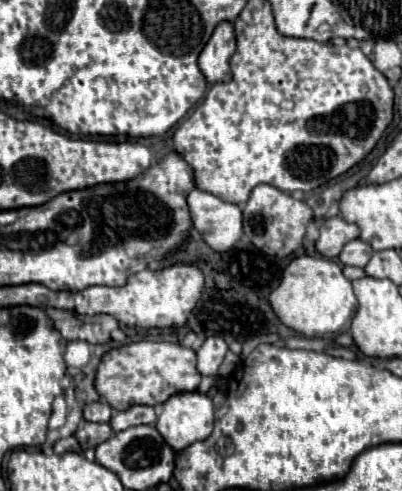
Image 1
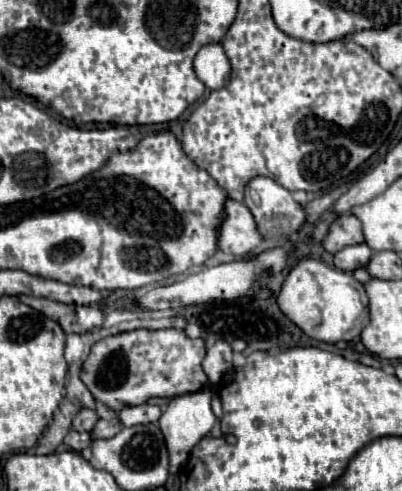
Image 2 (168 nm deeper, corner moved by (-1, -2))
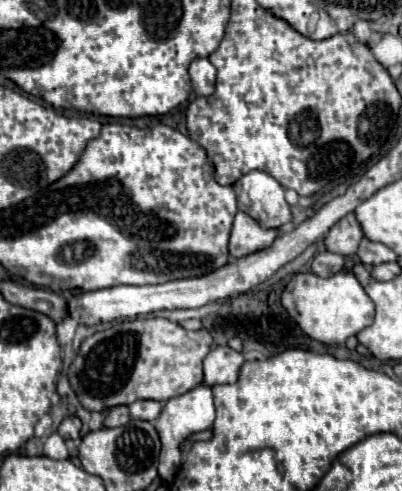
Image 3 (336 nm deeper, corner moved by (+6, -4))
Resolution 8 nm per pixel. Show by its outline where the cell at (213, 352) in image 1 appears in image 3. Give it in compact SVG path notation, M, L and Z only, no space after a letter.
M214 346L204 358L204 382L214 384L232 384L238 378L238 370L244 364L244 356L230 346Z

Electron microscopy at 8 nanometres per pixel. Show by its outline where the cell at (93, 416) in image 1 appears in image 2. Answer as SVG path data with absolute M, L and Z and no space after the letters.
M81 408L77 412L77 416L73 418L73 430L77 430L77 432L91 432L97 420L99 420L97 412L87 410L87 408Z

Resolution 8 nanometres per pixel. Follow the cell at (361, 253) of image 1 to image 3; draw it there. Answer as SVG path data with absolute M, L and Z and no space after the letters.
M322 252L314 258L312 262L312 272L322 276L322 266L324 266L324 276L332 276L336 272L340 272L346 264L346 258L342 254L334 254L334 252Z

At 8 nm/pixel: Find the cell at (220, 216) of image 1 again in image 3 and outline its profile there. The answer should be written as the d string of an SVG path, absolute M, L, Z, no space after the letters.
M238 212L232 224L228 250L232 258L242 258L246 254L252 254L256 250L270 246L274 238L276 238L276 230L264 230L248 214Z

